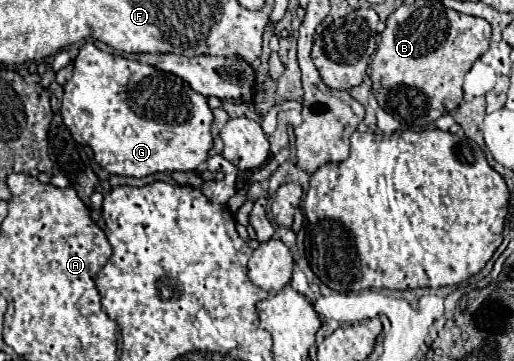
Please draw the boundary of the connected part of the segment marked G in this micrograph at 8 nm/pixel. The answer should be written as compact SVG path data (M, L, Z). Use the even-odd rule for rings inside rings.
M86 42L80 52L78 52L78 58L74 62L74 76L66 82L64 86L64 98L62 98L62 120L66 124L66 128L70 130L72 138L82 144L82 146L90 146L94 150L94 160L110 174L118 174L118 176L134 176L134 178L142 178L142 176L148 176L148 174L154 174L154 172L192 172L192 170L198 170L206 160L208 160L208 150L212 148L212 136L210 136L210 124L214 120L212 116L212 110L208 108L206 104L206 98L200 96L198 92L194 92L192 88L188 88L188 82L180 80L178 76L174 74L166 74L150 64L144 64L144 62L138 62L138 60L128 60L128 58L122 58L122 56L112 56L108 52L102 52L98 50L92 42Z

